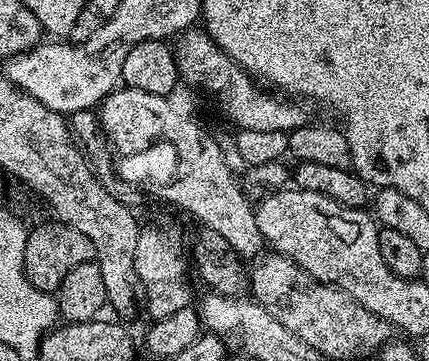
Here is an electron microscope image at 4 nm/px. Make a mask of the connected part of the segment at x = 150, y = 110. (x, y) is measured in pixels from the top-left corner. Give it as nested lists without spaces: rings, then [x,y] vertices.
[[[125,87],[107,95],[100,106],[102,129],[113,152],[130,161],[117,166],[118,176],[191,213],[199,226],[216,231],[216,235],[224,235],[239,258],[263,256],[264,242],[255,206],[250,206],[247,190],[238,186],[237,179],[230,174],[230,165],[217,139],[205,133],[192,118],[185,117],[172,102],[160,95],[148,95],[148,91]]]

